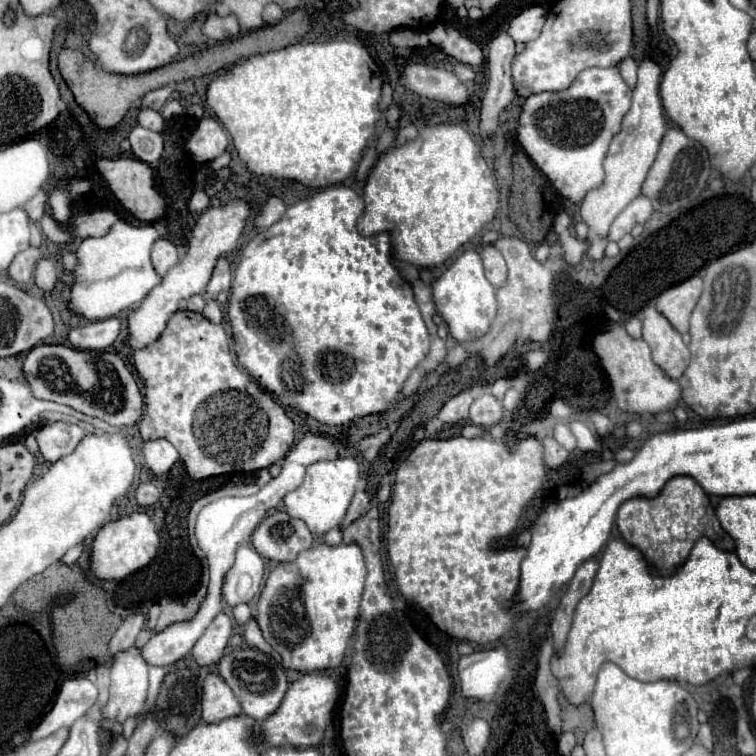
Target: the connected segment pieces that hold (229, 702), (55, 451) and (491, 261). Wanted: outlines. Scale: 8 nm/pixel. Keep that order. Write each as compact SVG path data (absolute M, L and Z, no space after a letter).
M208 674L204 680L202 694L202 720L208 724L218 724L226 718L240 716L242 708L234 698L230 686L216 674Z
M54 422L54 424L42 426L36 432L36 440L46 462L56 462L58 458L70 454L86 434L88 430L78 424Z
M494 246L482 248L482 258L484 258L486 276L492 282L492 286L494 288L504 286L504 282L506 282L506 262L504 262L504 258L496 252Z

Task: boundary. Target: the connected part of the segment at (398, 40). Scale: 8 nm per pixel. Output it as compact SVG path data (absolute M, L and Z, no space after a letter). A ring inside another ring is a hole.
M396 28L390 32L390 44L396 48L418 48L418 46L428 46L426 32L410 30L410 28Z

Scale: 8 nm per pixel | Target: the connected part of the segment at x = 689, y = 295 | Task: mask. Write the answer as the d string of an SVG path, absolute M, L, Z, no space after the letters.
M696 274L688 278L684 284L678 284L664 294L660 294L654 302L656 310L666 316L666 320L678 330L680 334L688 332L688 318L700 298L702 292L702 278Z

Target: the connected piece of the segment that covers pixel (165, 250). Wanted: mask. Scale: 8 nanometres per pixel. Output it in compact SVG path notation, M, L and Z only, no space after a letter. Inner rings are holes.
M156 240L152 248L152 264L160 276L166 276L166 272L178 262L178 252L172 242L168 240Z

